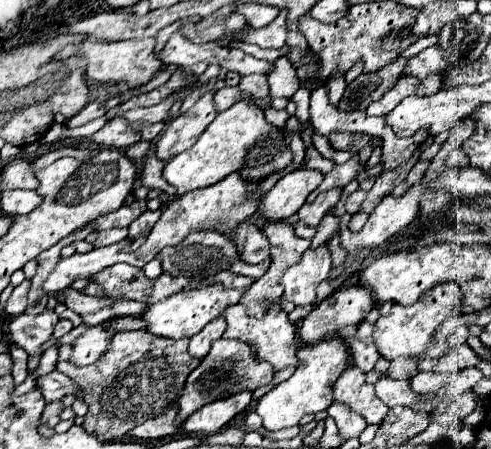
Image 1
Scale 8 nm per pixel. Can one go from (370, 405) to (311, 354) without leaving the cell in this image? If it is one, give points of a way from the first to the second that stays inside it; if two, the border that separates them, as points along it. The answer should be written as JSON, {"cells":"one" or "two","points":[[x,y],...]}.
{"cells":"two","points":[[334,402],[334,383],[338,380],[338,377],[340,377],[340,375],[345,371],[345,368],[347,368],[349,364]]}

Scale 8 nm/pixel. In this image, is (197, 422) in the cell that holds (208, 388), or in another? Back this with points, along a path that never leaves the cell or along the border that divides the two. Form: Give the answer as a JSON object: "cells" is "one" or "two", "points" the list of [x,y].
{"cells":"two","points":[[180,427],[192,413],[202,408],[206,403],[211,403],[219,398],[229,397],[231,394],[240,393],[240,391],[252,392]]}

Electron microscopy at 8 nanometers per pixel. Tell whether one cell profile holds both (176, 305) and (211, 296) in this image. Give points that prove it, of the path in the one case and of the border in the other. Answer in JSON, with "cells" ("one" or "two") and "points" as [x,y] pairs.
{"cells":"one","points":[[193,303]]}

